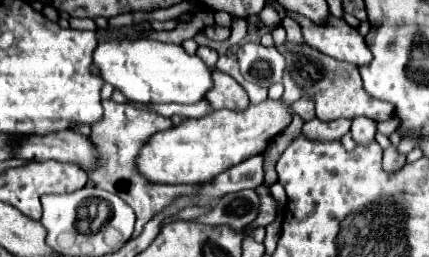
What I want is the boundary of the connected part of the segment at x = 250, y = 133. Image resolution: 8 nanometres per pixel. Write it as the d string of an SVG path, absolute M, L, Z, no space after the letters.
M266 98L264 102L250 104L244 110L218 110L204 118L188 118L182 124L158 132L150 138L138 156L138 170L150 182L208 182L210 178L216 178L216 174L222 174L222 170L228 170L230 166L236 166L250 156L262 154L268 144L292 122L292 116L292 106L282 98Z

